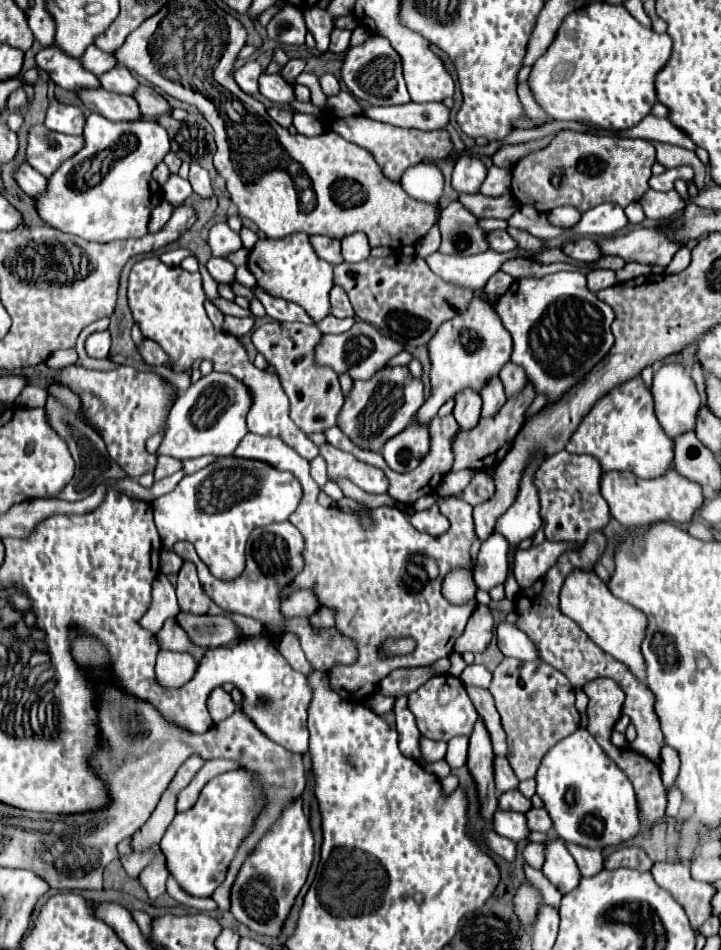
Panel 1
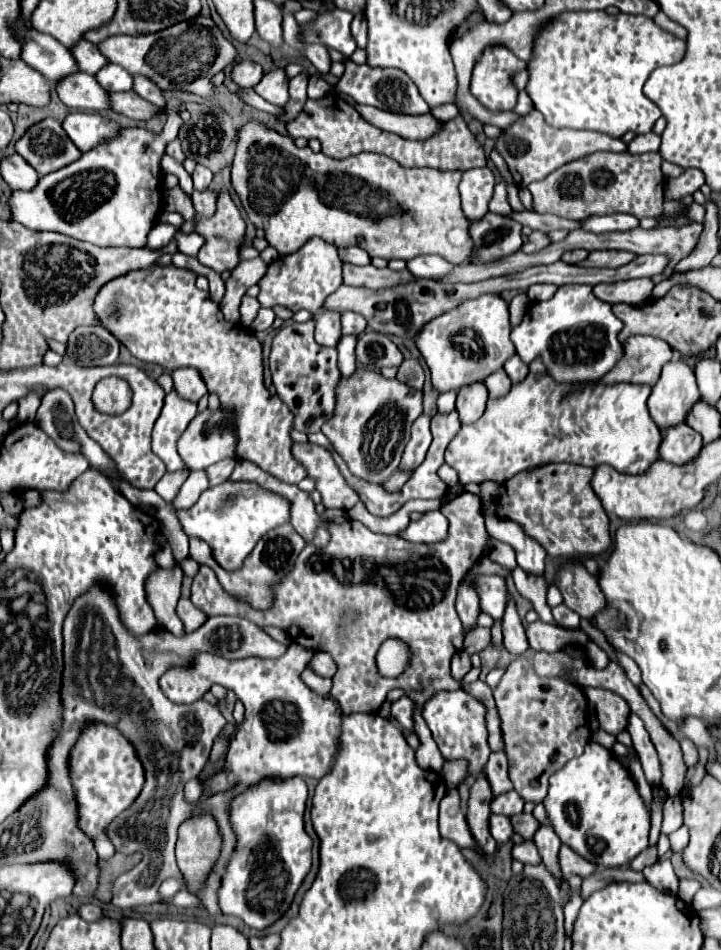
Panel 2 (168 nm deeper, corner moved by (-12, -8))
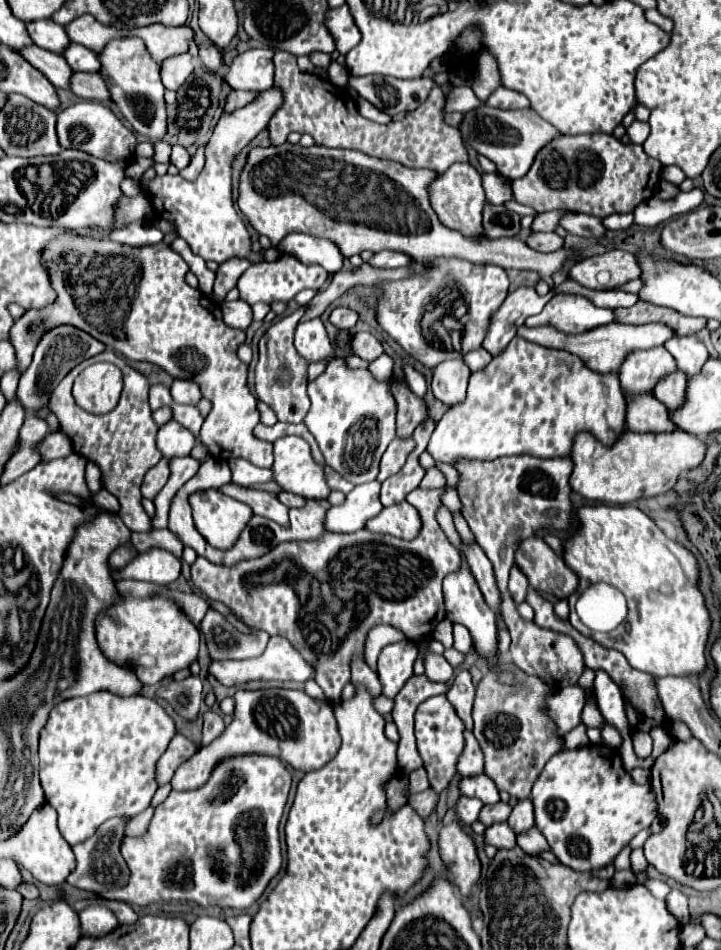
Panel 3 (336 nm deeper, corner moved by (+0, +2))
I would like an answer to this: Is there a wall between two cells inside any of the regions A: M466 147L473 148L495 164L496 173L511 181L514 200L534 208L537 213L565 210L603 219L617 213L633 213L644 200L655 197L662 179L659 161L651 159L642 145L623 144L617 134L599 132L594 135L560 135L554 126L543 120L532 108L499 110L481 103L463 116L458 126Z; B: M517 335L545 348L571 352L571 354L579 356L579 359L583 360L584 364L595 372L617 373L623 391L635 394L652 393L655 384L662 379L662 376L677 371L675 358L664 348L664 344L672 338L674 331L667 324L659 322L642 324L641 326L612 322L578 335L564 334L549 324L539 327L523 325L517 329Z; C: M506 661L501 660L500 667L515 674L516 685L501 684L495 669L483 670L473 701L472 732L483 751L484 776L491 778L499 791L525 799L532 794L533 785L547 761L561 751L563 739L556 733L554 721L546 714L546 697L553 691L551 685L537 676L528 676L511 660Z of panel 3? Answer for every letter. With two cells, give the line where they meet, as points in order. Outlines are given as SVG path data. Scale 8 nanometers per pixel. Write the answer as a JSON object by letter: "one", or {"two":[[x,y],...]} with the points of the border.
{"A":{"two":[[560,135],[545,143],[534,156],[527,171],[521,177],[511,181]]},"B":{"two":[[663,346],[658,345],[646,349],[633,350],[620,363],[617,372]]},"C":"one"}

